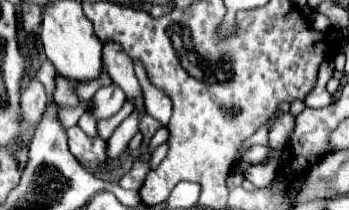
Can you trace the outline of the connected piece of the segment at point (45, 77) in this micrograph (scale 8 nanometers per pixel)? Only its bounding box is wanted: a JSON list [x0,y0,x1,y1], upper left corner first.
[31,59,63,99]

